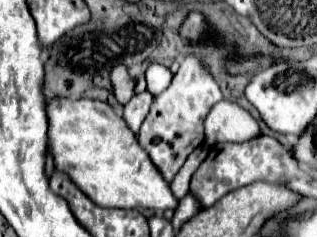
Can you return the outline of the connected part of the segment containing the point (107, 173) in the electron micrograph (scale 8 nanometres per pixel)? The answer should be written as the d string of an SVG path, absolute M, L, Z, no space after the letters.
M63 98L59 104L49 100L49 152L55 156L55 168L65 170L73 182L103 208L143 208L153 214L177 210L179 200L171 192L171 184L149 162L137 136L125 126L125 120L101 100Z

